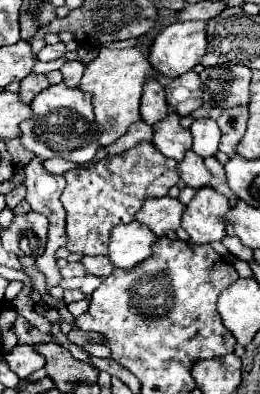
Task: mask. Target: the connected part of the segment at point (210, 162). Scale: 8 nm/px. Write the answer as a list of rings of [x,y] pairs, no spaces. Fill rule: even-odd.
[[[208,157],[208,159],[204,159],[204,163],[206,163],[206,167],[208,167],[208,171],[212,173],[212,181],[210,181],[210,187],[212,189],[216,189],[218,193],[222,193],[222,195],[226,195],[228,197],[228,201],[230,201],[230,205],[236,205],[236,195],[230,191],[230,187],[228,187],[228,183],[226,183],[226,175],[224,175],[224,167],[216,161],[216,157]]]

